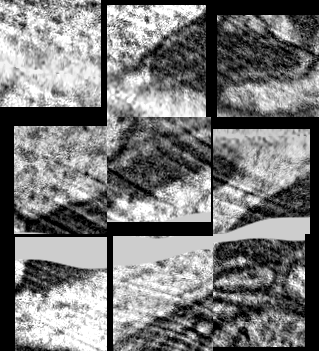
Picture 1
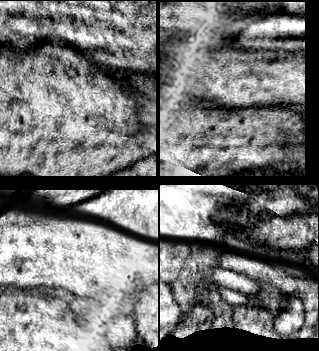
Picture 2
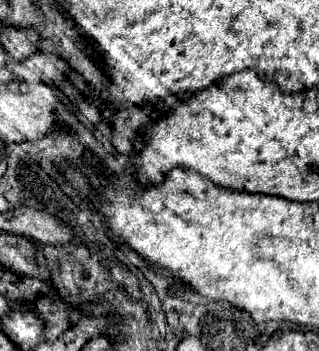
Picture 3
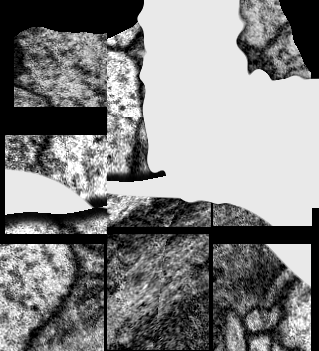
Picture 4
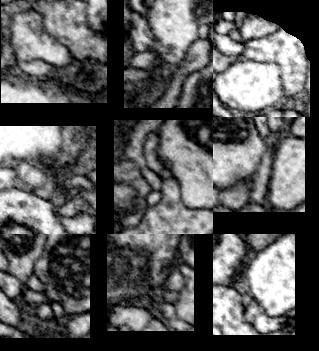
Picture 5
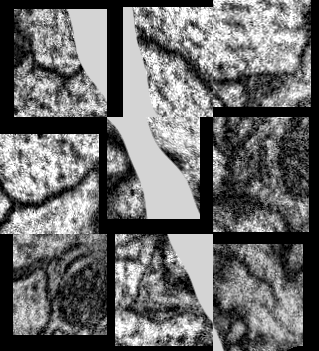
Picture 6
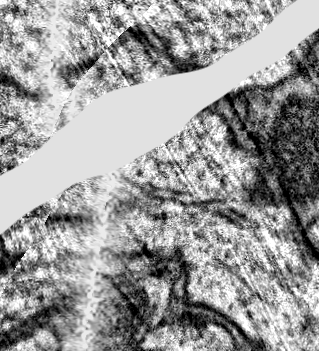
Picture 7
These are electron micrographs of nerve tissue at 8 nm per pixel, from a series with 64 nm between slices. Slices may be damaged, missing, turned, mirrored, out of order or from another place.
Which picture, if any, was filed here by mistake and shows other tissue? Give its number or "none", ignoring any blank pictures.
5

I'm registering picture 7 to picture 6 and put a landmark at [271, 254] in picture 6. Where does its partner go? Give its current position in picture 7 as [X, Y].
[279, 262]

